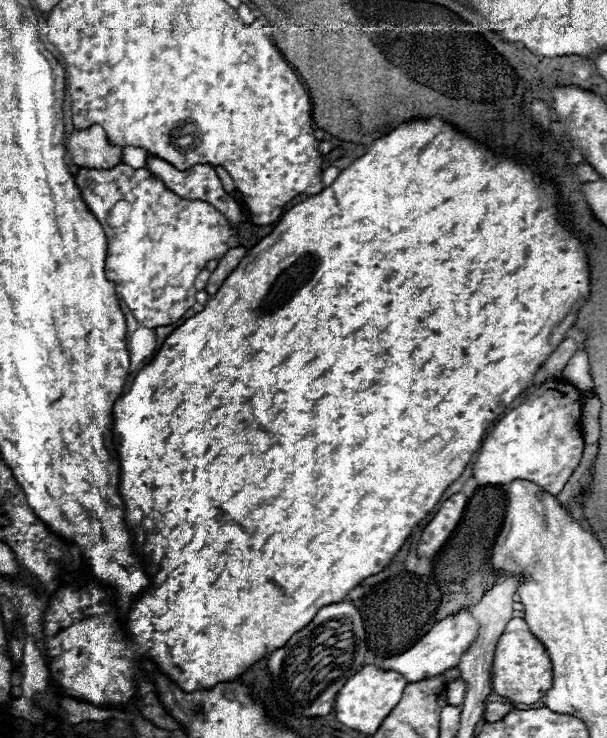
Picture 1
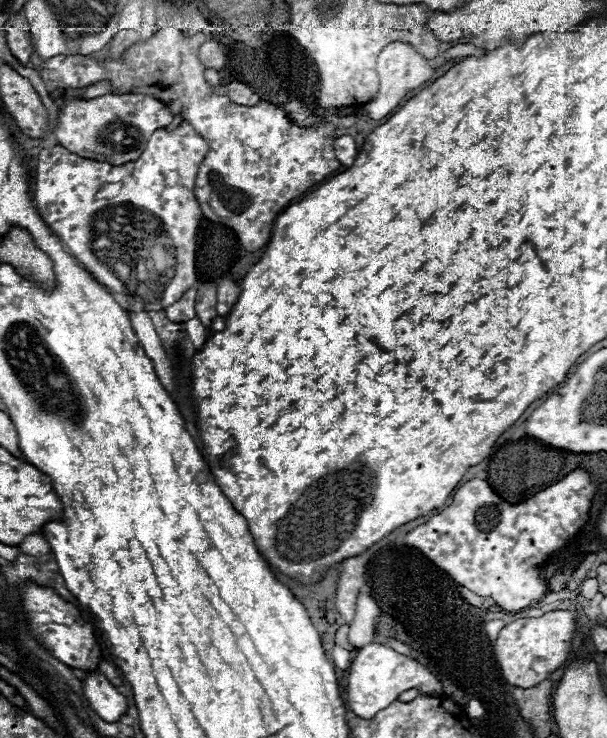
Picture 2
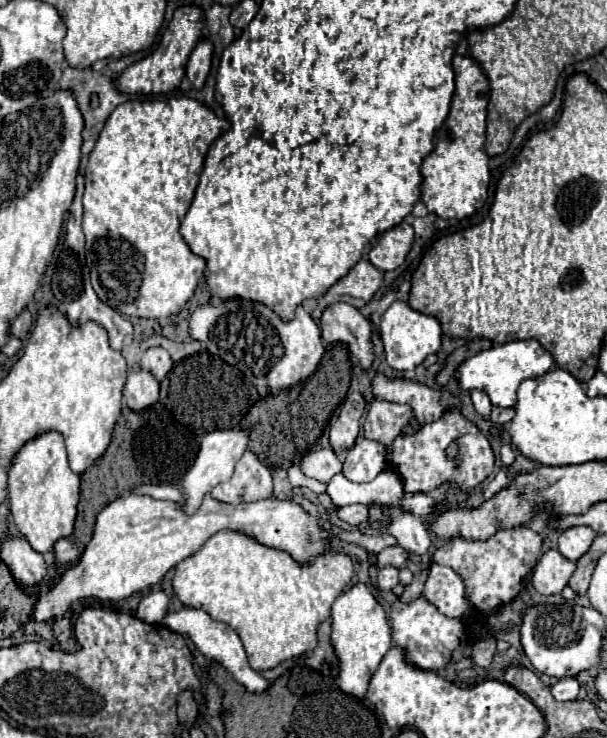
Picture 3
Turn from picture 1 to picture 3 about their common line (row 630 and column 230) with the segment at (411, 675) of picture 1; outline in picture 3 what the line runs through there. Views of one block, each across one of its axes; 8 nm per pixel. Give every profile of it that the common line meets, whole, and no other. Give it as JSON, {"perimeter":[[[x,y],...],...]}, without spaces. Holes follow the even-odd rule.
{"perimeter":[[[232,428],[232,430],[214,430],[214,432],[204,434],[204,438],[200,442],[200,452],[196,456],[196,462],[188,470],[188,474],[182,478],[182,490],[184,490],[184,496],[186,496],[184,510],[188,514],[198,510],[204,494],[208,494],[216,484],[232,478],[236,462],[240,460],[240,456],[248,448],[248,440],[250,440],[250,430],[246,430],[246,428],[242,428],[242,430],[238,430],[238,428]]]}

